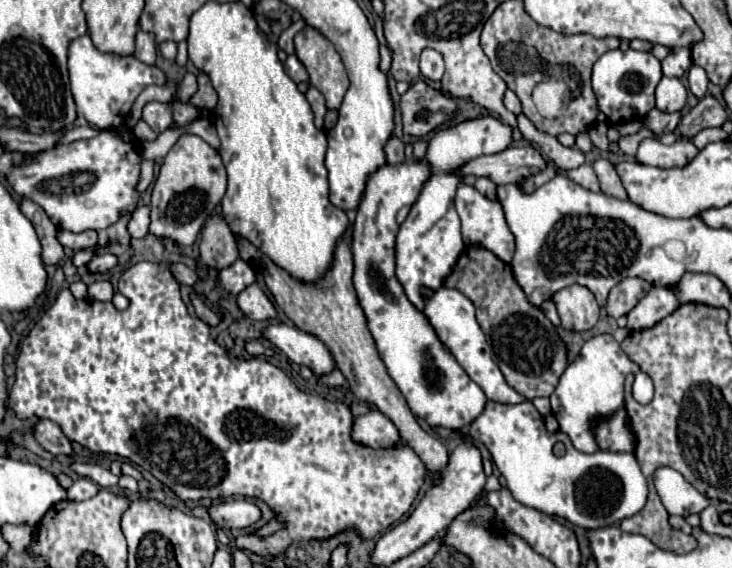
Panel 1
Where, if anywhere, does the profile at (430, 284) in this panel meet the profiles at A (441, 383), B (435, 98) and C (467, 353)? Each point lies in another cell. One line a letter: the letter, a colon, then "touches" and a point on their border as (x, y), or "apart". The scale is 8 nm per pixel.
A: touches (395, 240)
B: touches (438, 128)
C: touches (428, 293)

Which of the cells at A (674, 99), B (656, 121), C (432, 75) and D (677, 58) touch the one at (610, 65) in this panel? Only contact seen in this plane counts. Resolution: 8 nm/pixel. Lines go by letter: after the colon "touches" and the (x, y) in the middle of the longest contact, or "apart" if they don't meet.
A: touches (654, 91)
B: touches (647, 112)
C: apart
D: touches (661, 69)

